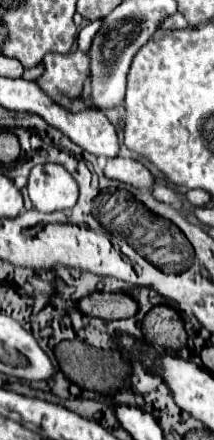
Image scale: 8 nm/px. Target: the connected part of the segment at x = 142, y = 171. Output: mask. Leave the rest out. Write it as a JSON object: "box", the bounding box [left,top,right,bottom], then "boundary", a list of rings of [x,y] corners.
{"box":[103,157,155,187],"boundary":[[[123,157],[107,159],[103,165],[103,171],[109,179],[117,179],[133,187],[153,187],[155,185],[155,175],[143,163],[135,159],[123,159]]]}

